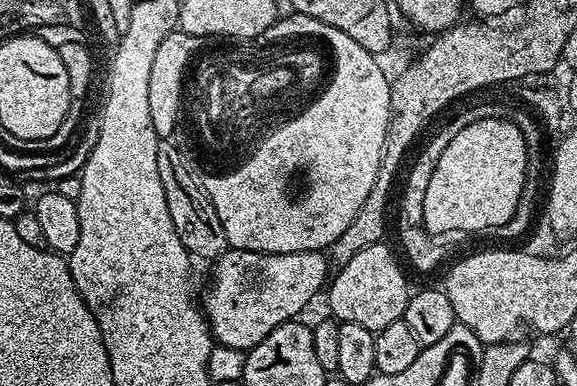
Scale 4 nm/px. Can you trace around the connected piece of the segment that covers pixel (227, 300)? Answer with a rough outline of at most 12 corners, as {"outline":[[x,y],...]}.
{"outline":[[229,248],[203,311],[248,350],[290,323],[331,267],[324,251]]}

